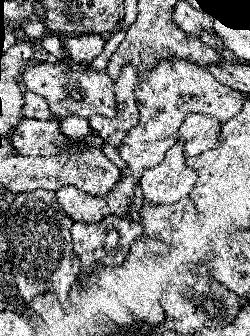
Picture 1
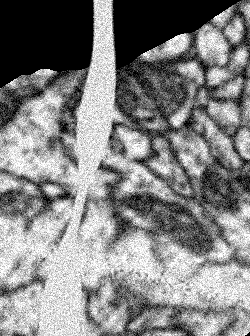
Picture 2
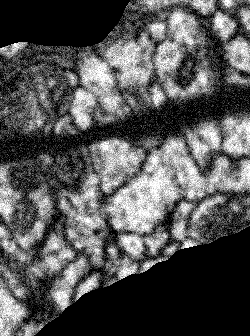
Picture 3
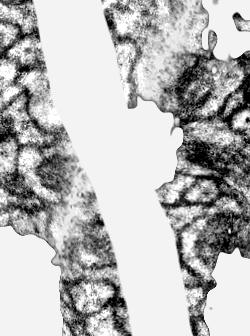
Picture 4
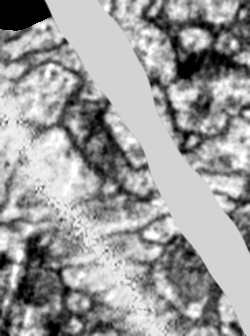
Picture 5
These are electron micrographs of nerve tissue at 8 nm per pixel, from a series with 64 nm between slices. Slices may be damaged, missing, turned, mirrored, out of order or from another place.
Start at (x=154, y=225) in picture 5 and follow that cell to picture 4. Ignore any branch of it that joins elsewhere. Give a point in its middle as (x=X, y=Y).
(x=202, y=193)

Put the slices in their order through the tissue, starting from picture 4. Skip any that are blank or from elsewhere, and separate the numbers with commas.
4, 2, 5, 3, 1

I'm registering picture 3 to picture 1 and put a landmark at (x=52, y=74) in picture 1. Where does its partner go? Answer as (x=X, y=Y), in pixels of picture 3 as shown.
(x=193, y=34)

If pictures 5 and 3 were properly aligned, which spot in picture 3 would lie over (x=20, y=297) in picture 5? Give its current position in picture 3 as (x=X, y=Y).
(x=19, y=196)

